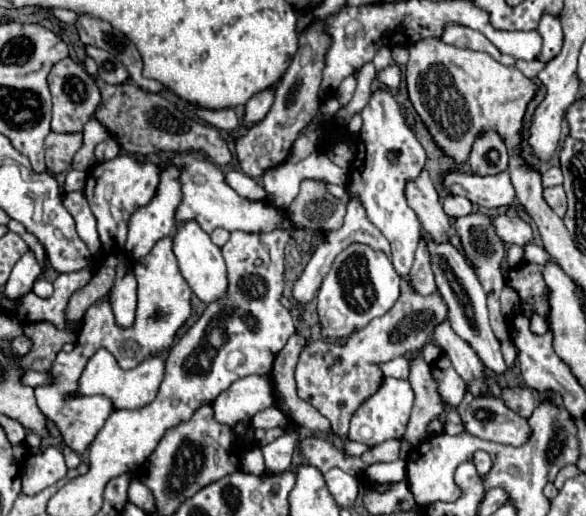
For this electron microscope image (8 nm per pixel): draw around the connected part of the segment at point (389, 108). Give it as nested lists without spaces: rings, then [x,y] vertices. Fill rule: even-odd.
[[[376,89],[362,111],[362,131],[358,135],[356,159],[352,163],[352,177],[348,185],[348,195],[358,197],[368,213],[368,219],[382,231],[382,235],[390,241],[392,247],[392,263],[402,281],[408,283],[408,271],[414,263],[414,251],[418,247],[422,227],[416,213],[408,207],[404,199],[404,183],[408,179],[416,179],[424,169],[426,153],[412,129],[408,127],[396,99],[388,89]],[[388,151],[400,151],[400,159],[392,163],[388,159]]]

